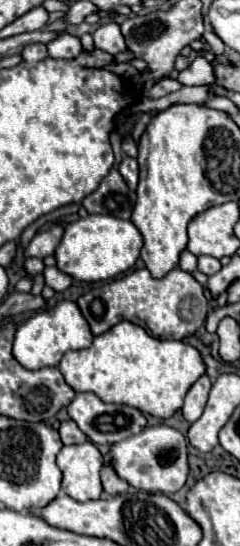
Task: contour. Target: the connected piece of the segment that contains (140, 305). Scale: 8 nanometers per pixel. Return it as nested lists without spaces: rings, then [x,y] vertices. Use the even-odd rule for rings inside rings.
[[[148,269],[132,271],[104,287],[84,293],[76,303],[88,321],[92,335],[102,335],[120,321],[132,323],[132,319],[138,319],[154,337],[170,337],[176,341],[194,335],[204,325],[210,309],[202,285],[182,269],[174,269],[162,279],[154,279]]]

